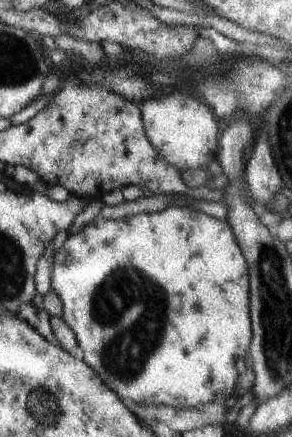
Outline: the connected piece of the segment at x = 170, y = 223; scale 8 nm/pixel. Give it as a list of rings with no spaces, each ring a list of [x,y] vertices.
[[[186,206],[167,207],[162,212],[142,213],[118,220],[106,220],[98,215],[77,234],[69,234],[64,246],[52,258],[52,290],[62,303],[61,317],[74,335],[83,351],[83,362],[100,378],[106,388],[112,390],[122,402],[132,401],[140,405],[163,405],[190,410],[207,403],[230,402],[239,376],[236,358],[246,358],[252,340],[250,312],[248,312],[248,270],[244,256],[234,240],[230,224],[212,218]]]

